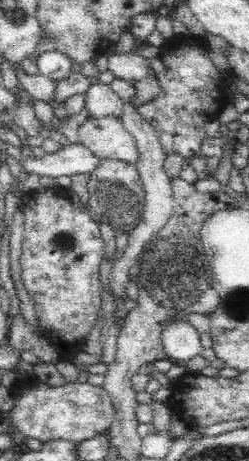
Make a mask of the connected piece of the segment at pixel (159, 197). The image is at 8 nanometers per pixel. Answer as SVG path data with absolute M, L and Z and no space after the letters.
M125 103L125 112L121 118L123 127L135 138L138 149L138 168L139 181L145 190L144 214L140 223L132 228L132 233L128 236L128 246L124 252L116 254L116 258L110 263L112 265L110 273L110 284L113 294L125 300L125 285L129 282L129 271L131 268L138 267L138 258L142 254L147 242L154 238L156 232L159 232L165 222L173 215L174 199L172 196L172 178L163 171L166 154L163 152L156 131L143 120L131 103Z

